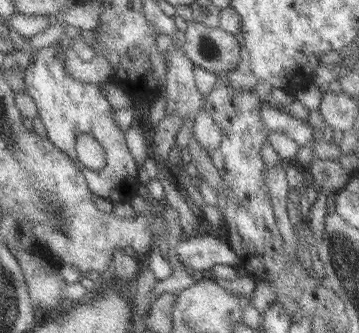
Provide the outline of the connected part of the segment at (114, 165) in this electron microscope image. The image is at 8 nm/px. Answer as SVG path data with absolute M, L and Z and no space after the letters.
M57 42L42 49L37 49L24 71L23 91L32 98L37 117L44 126L46 139L56 149L60 149L70 159L75 160L75 137L85 133L91 135L104 152L105 164L98 171L90 171L78 165L88 189L97 197L106 199L111 204L126 203L137 195L137 164L126 147L123 132L116 128L113 120L114 110L102 94L101 84L80 84L68 77L64 70L63 57L68 47L57 45Z

